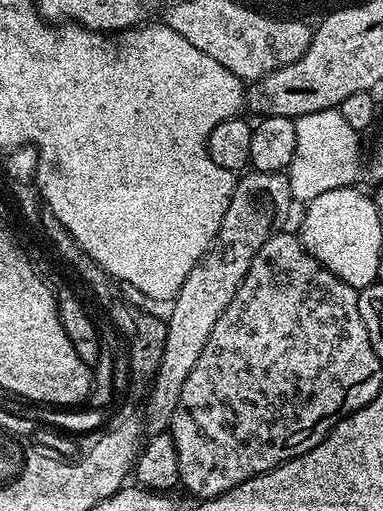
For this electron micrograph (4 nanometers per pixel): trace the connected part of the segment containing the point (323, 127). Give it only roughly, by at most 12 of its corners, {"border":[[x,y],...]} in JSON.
{"border":[[337,109],[295,120],[295,202],[350,187],[360,135]]}

